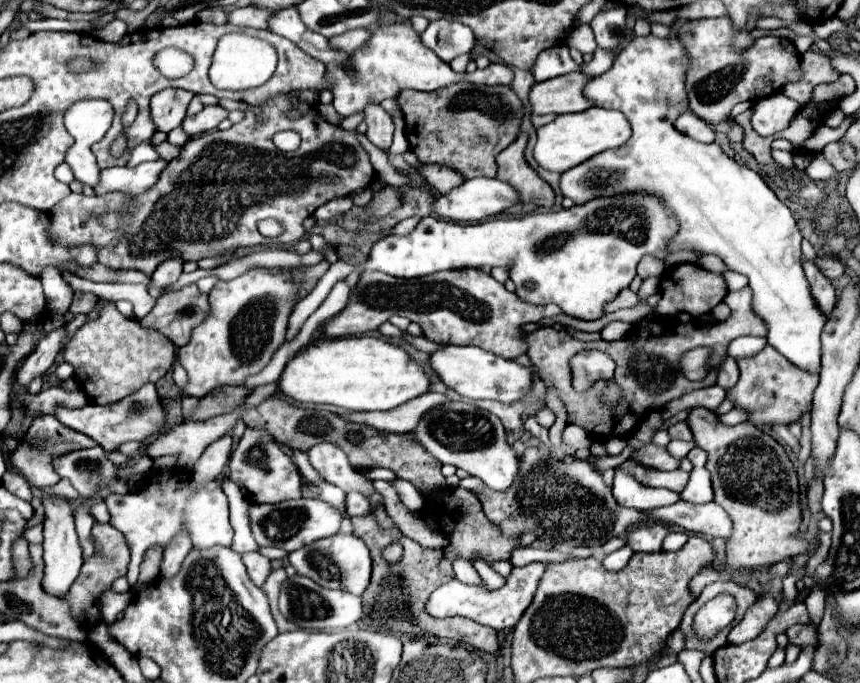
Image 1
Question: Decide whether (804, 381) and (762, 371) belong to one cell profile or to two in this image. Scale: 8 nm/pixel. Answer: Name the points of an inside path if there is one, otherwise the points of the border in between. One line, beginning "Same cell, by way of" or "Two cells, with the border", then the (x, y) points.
Same cell, by way of (804, 378), (780, 372)

